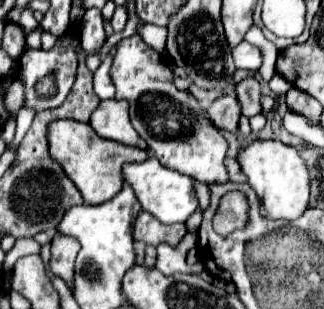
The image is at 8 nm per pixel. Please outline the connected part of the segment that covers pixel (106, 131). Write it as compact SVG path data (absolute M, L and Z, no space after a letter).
M101 100L97 110L91 114L89 124L93 130L107 140L115 140L127 146L147 148L147 142L135 132L135 128L129 122L129 104L127 100Z

